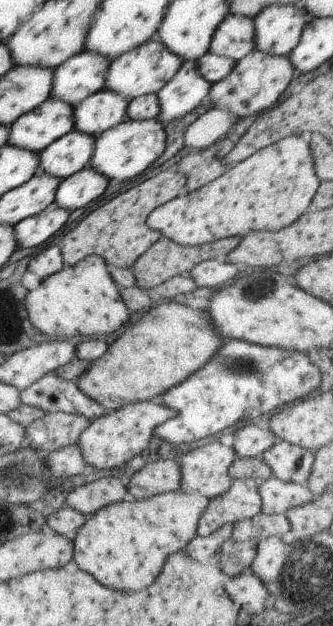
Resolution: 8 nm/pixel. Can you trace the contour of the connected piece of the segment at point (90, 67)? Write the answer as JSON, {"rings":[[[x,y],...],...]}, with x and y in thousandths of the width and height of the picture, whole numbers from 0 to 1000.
{"rings":[[[246,80],[240,85],[219,88],[207,96],[192,97],[192,101],[183,101],[162,110],[153,155],[195,161],[225,173],[231,168],[240,168],[258,155],[315,139],[330,102],[333,97],[324,93],[288,83],[273,83],[270,80]]]}

